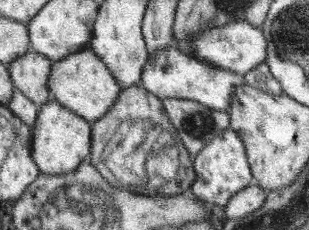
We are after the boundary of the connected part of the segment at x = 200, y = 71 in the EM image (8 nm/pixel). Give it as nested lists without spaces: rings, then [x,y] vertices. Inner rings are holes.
[[[176,39],[165,46],[163,50],[157,50],[151,54],[149,62],[145,65],[142,74],[142,85],[149,92],[159,98],[180,98],[195,100],[217,110],[228,110],[231,106],[233,92],[246,83],[246,75],[234,73],[231,70],[221,69],[207,61],[187,55],[179,50]]]

